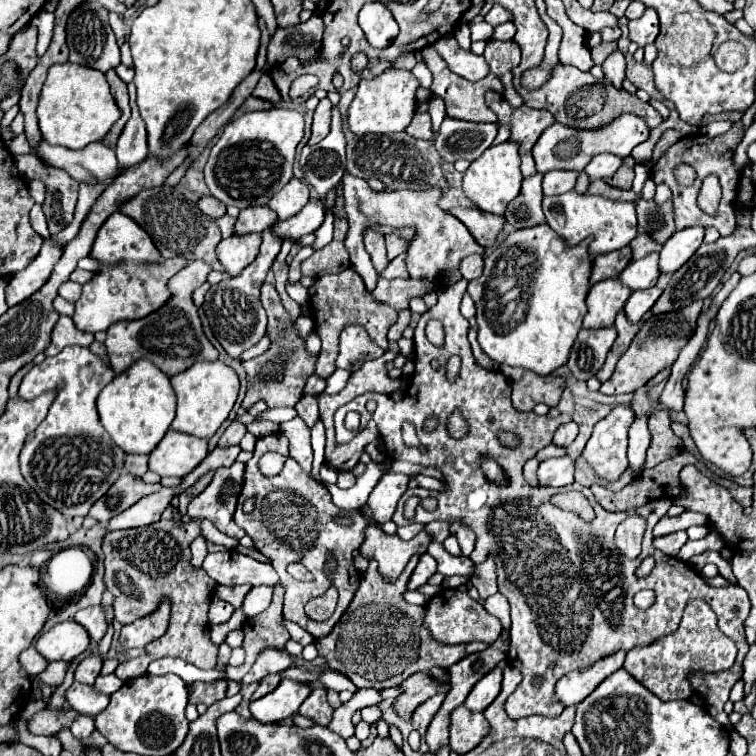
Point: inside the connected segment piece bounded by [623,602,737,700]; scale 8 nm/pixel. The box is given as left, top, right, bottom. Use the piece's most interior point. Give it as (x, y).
(662, 667)

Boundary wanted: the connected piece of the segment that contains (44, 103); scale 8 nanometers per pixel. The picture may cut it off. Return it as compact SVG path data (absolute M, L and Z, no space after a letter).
M55 64L49 68L49 76L43 84L37 104L37 118L41 124L41 136L55 146L83 148L89 142L101 140L109 128L119 120L121 112L109 92L105 74L79 64Z

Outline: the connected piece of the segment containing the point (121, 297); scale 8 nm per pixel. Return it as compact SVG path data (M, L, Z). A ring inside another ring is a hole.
M119 210L99 228L89 256L101 260L103 268L93 276L91 282L83 284L83 294L75 302L73 322L79 330L91 334L107 330L107 326L117 320L145 318L163 306L169 298L167 280L185 266L185 258L163 260L149 234L145 234L145 230L141 230L141 226L137 226L137 222L133 222L129 216L119 214ZM143 262L153 262L155 266L141 266Z

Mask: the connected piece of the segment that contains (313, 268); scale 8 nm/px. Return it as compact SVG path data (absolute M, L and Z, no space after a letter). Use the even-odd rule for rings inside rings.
M337 218L333 240L325 248L313 252L313 256L309 256L307 260L302 262L301 272L304 276L319 279L325 274L337 274L337 272L349 268L349 254L343 246L348 229L347 220Z

